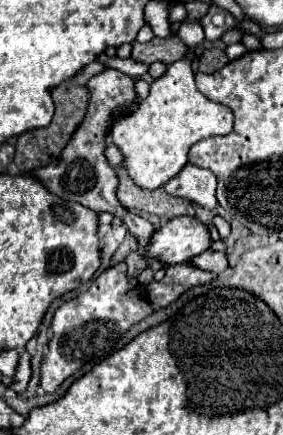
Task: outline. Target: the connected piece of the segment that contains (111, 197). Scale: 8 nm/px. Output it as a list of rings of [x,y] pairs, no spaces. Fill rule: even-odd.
[[[107,68],[105,72],[95,74],[85,86],[89,88],[89,106],[81,126],[75,130],[73,138],[63,148],[59,160],[35,170],[33,174],[55,196],[63,200],[79,202],[95,212],[111,212],[113,216],[117,216],[129,228],[129,232],[139,238],[139,252],[143,252],[153,234],[153,224],[149,224],[145,218],[139,218],[137,214],[131,214],[127,208],[121,208],[121,202],[117,200],[117,174],[105,156],[105,148],[107,148],[105,138],[113,126],[113,118],[115,116],[127,118],[133,112],[133,108],[139,106],[135,80],[131,76]]]

